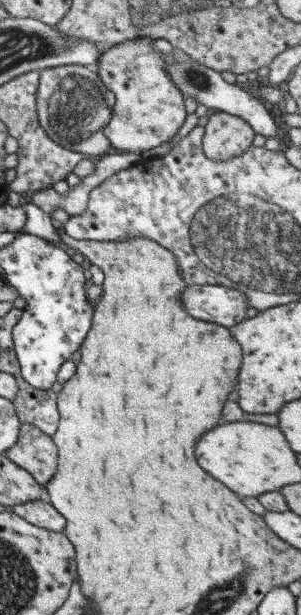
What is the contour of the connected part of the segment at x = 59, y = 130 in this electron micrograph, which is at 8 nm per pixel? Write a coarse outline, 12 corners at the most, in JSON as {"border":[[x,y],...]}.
{"border":[[84,65],[41,70],[37,122],[97,158],[114,97]]}

